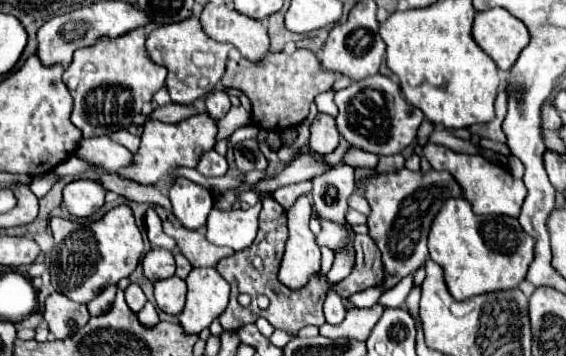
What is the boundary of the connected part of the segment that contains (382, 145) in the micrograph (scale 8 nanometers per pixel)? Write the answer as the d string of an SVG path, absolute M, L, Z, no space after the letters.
M372 75L364 81L354 81L350 87L338 91L334 101L340 109L336 117L340 135L344 135L352 147L360 147L376 155L402 153L414 141L416 131L424 121L424 115L406 103L400 85L384 75Z

